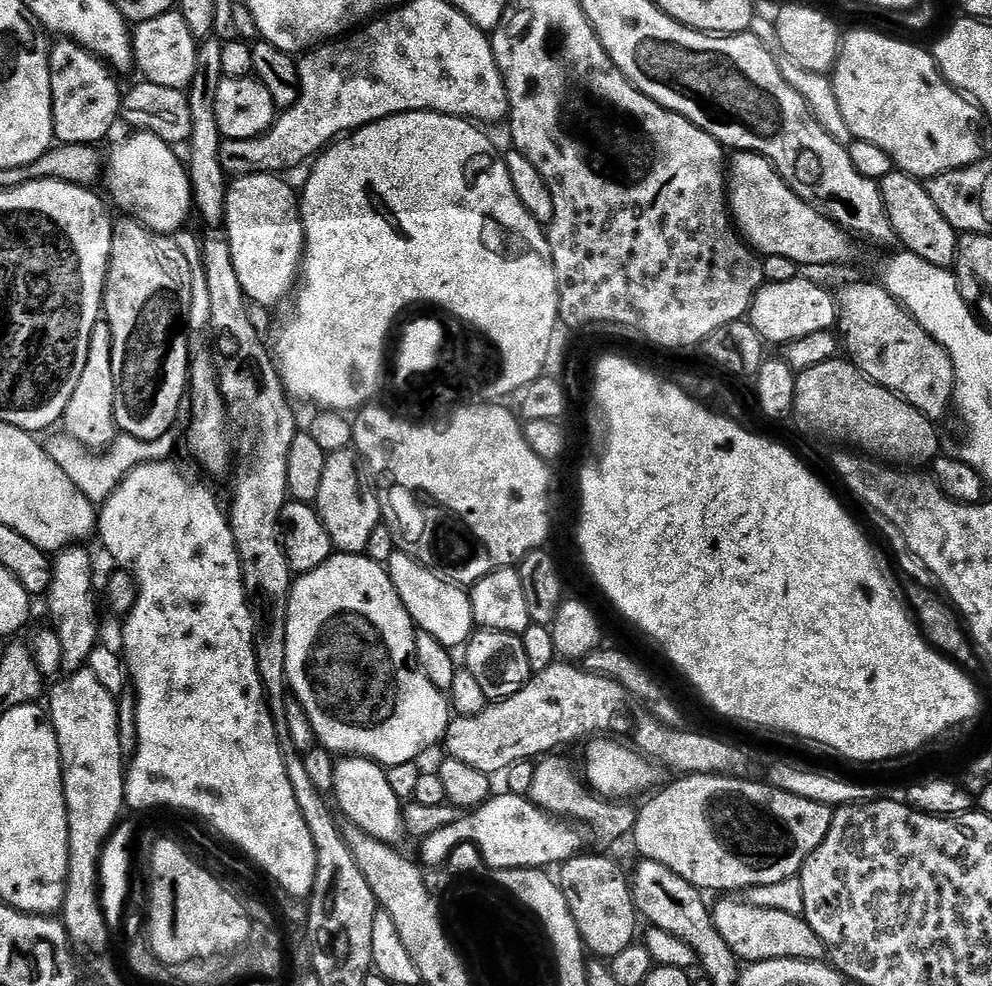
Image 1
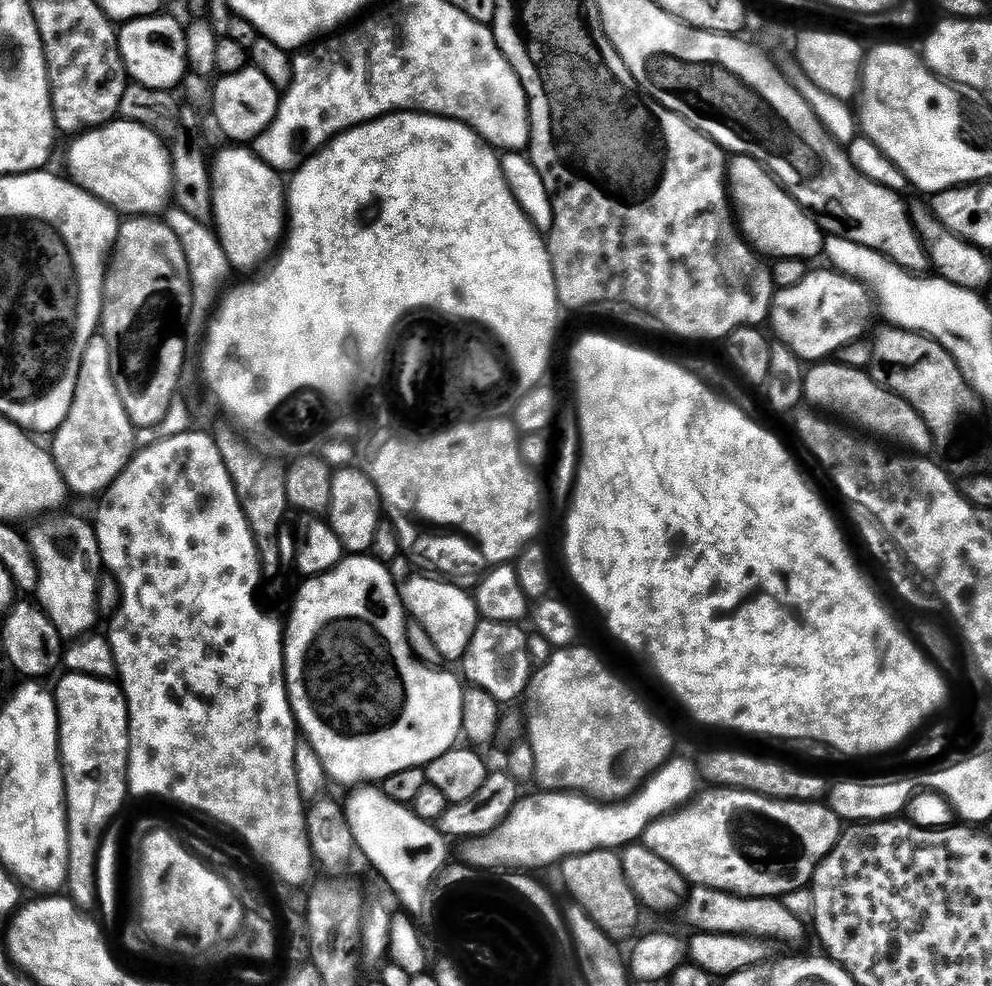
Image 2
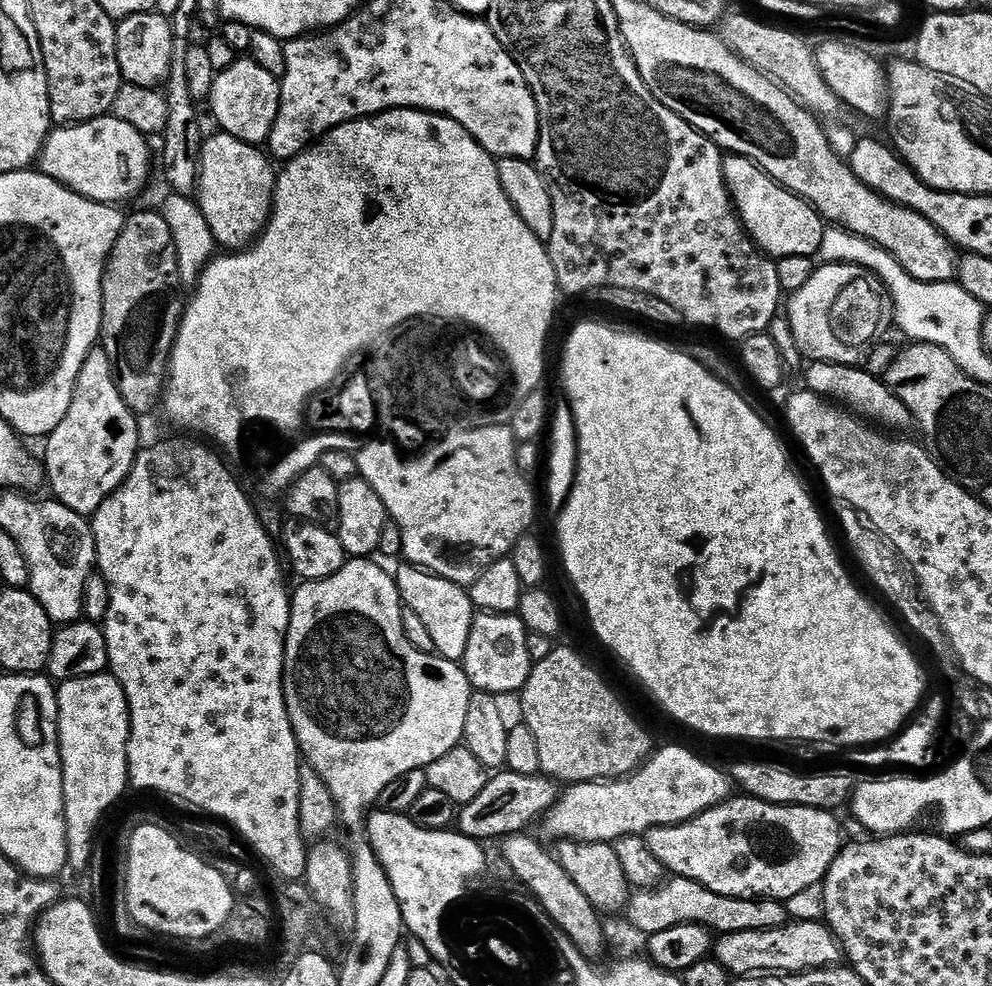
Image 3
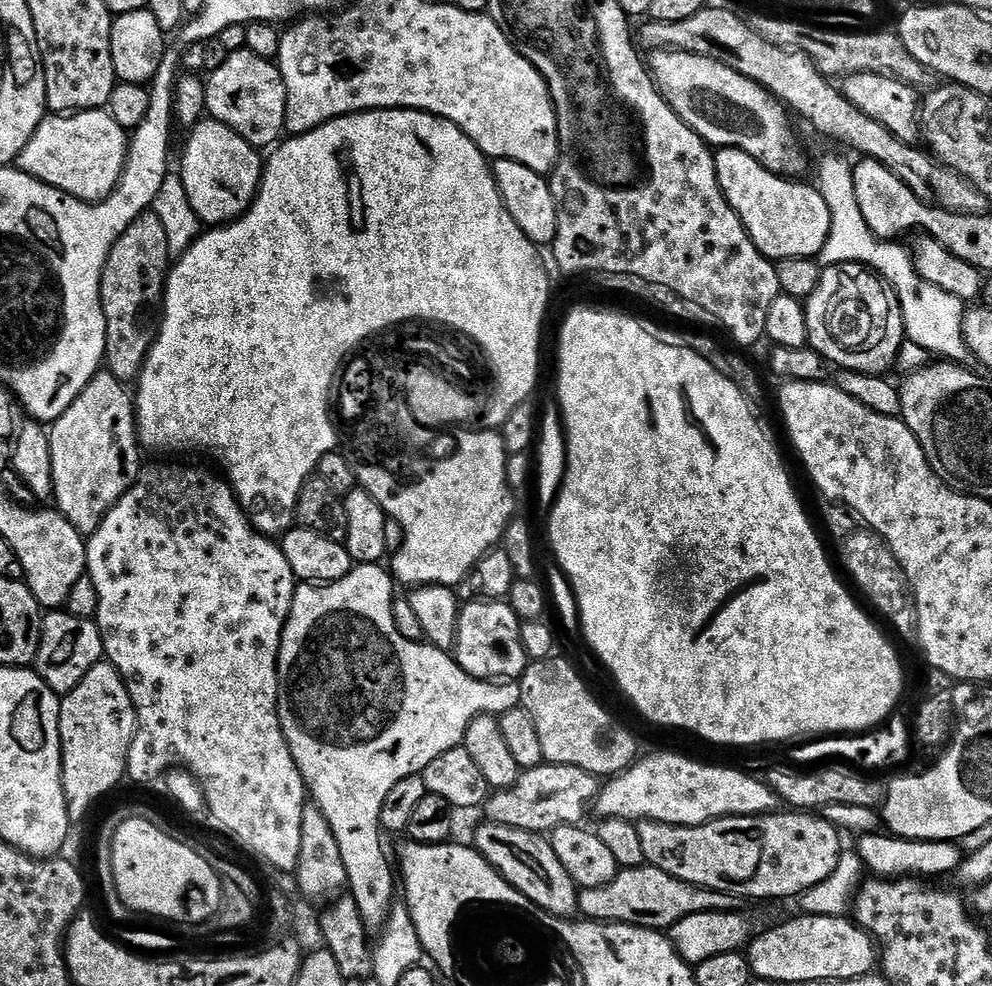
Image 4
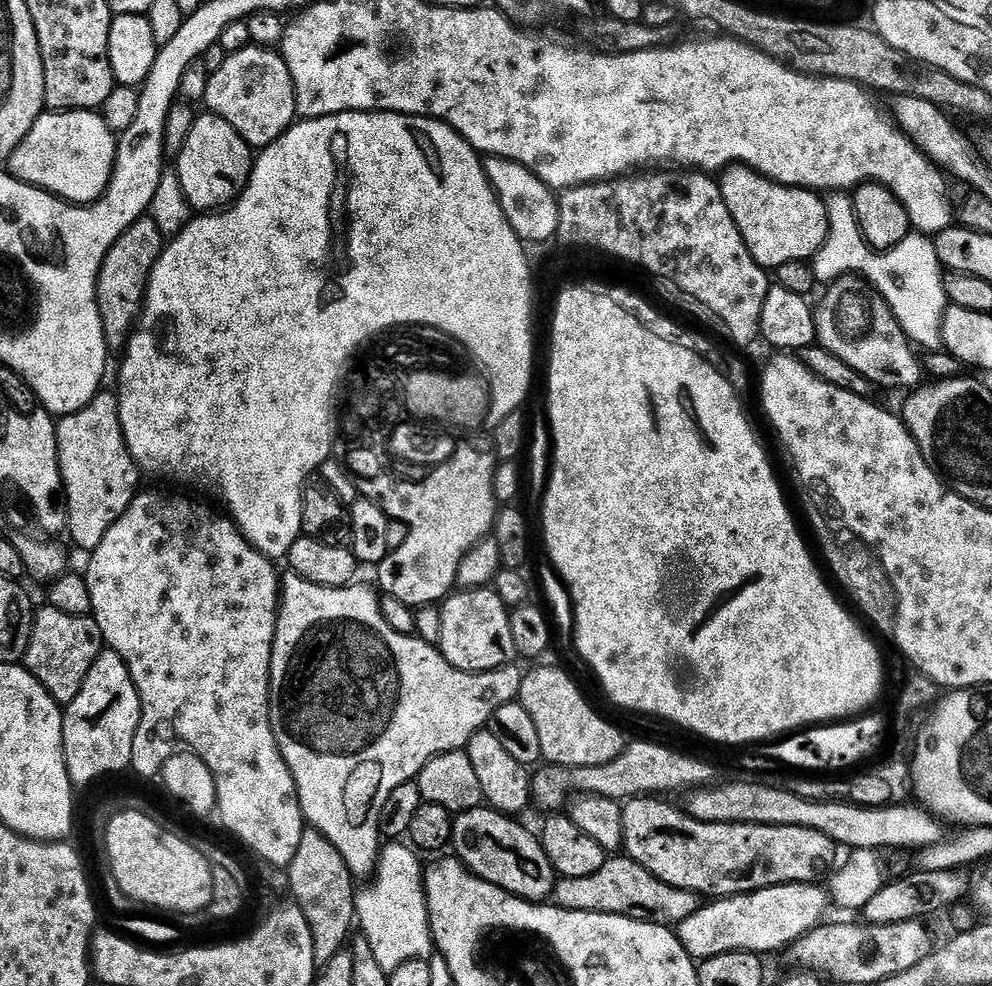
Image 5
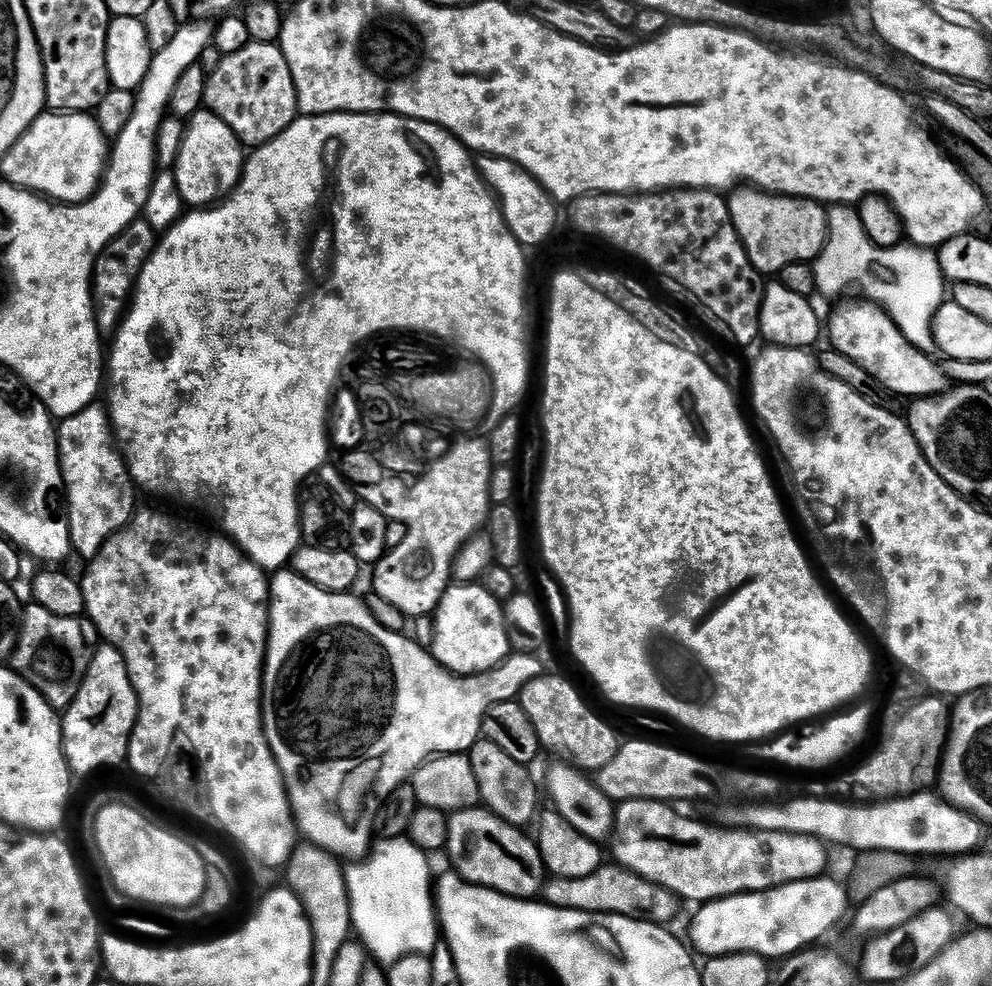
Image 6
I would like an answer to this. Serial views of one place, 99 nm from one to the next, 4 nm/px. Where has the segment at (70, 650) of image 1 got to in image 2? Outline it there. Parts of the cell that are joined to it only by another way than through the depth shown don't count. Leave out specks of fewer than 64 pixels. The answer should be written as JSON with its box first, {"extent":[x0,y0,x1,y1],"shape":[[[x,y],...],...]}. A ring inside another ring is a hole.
{"extent":[27,514,102,642],"shape":[[[52,514],[41,519],[33,532],[27,533],[28,544],[38,562],[40,577],[34,593],[40,608],[54,622],[60,639],[71,642],[87,636],[98,621],[98,582],[102,575],[100,547],[96,529],[80,516]]]}

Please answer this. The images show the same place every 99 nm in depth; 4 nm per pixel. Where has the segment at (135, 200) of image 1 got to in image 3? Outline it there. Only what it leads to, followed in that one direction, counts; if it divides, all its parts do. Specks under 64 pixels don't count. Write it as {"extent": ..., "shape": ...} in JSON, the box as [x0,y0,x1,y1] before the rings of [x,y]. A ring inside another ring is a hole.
{"extent":[39,115,152,205],"shape":[[[114,115],[103,116],[85,124],[69,124],[57,127],[48,133],[48,141],[40,152],[39,171],[51,180],[57,180],[64,188],[69,188],[87,200],[96,200],[100,204],[123,205],[123,200],[132,200],[144,188],[148,180],[148,171],[152,168],[152,156],[148,153],[149,141],[134,126],[122,122]]]}

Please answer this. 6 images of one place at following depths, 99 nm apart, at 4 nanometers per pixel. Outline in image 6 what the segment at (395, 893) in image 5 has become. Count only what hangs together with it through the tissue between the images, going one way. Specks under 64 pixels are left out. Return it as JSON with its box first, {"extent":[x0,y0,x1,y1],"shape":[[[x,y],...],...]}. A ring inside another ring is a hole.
{"extent":[344,838,438,966],"shape":[[[407,838],[377,839],[367,856],[347,865],[344,876],[348,885],[352,927],[359,943],[364,945],[377,965],[390,966],[407,956],[431,956],[436,948],[438,913],[434,899],[434,876],[432,880],[432,868],[428,865],[428,860],[429,853],[418,850],[418,846],[414,846]]]}

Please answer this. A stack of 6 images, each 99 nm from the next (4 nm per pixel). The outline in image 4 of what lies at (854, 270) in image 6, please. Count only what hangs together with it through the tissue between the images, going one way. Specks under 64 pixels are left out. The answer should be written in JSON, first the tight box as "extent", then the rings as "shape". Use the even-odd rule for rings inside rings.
{"extent":[818,156,972,365],"shape":[[[840,156],[826,157],[820,164],[818,187],[826,206],[830,206],[830,234],[818,257],[821,265],[862,264],[871,268],[890,285],[898,301],[898,311],[904,315],[907,339],[924,347],[933,357],[967,365],[972,360],[972,351],[964,341],[965,301],[946,294],[946,290],[938,290],[938,286],[930,286],[926,278],[916,273],[916,264],[907,247],[903,248],[900,242],[879,240],[870,226],[866,226],[866,218],[862,218],[862,210],[858,210],[854,198],[852,164]]]}

